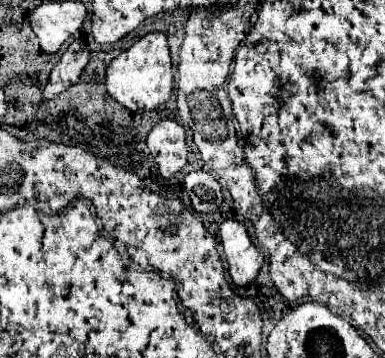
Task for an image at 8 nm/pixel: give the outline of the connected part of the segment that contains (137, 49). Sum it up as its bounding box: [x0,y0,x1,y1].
[105,32,173,110]

